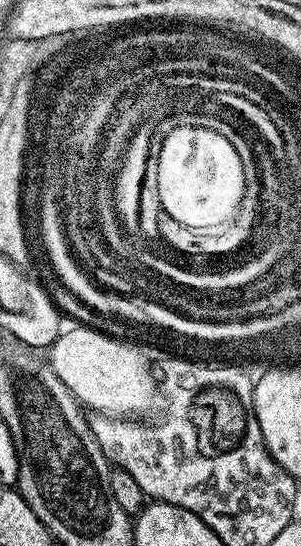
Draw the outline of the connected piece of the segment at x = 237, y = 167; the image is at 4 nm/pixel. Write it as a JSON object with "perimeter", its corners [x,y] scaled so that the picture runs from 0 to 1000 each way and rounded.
{"perimeter":[[[591,233],[518,293],[525,326],[512,355],[555,397],[654,425],[731,418],[771,403],[807,366],[811,322],[804,293],[748,249],[698,234]]]}

